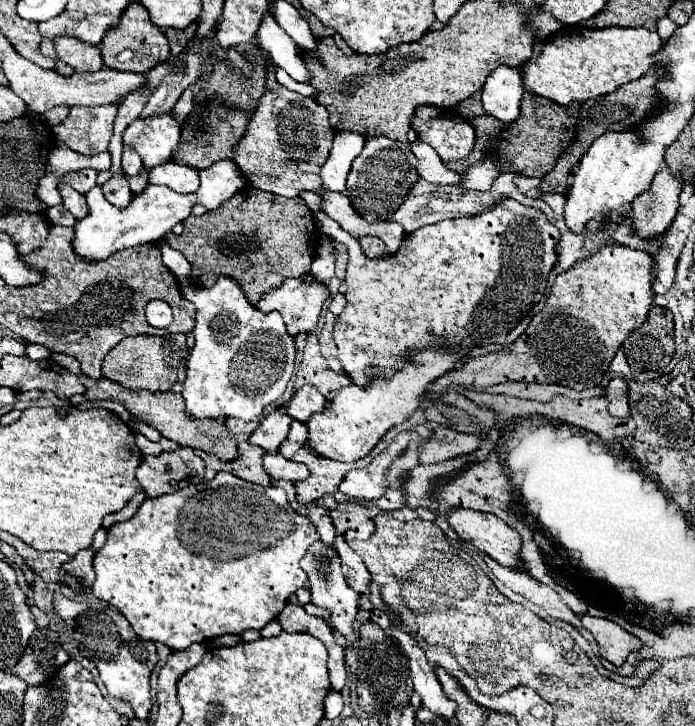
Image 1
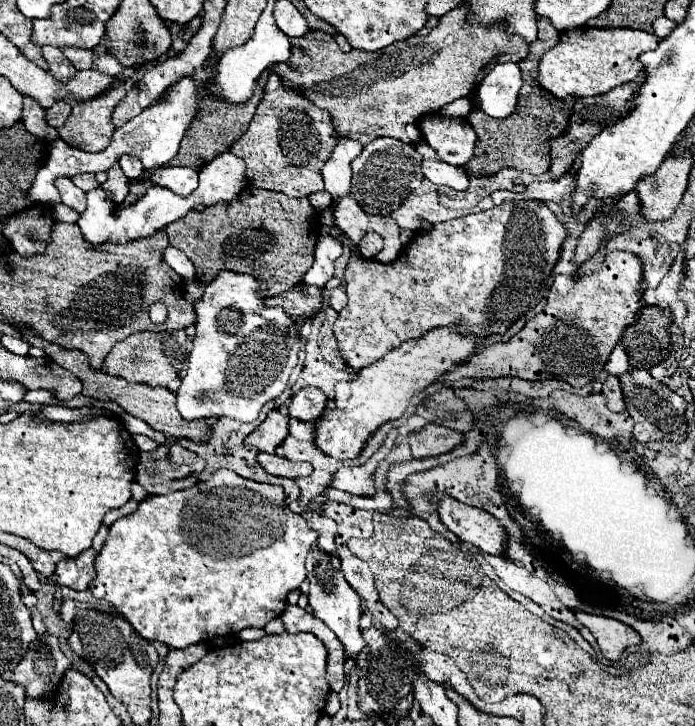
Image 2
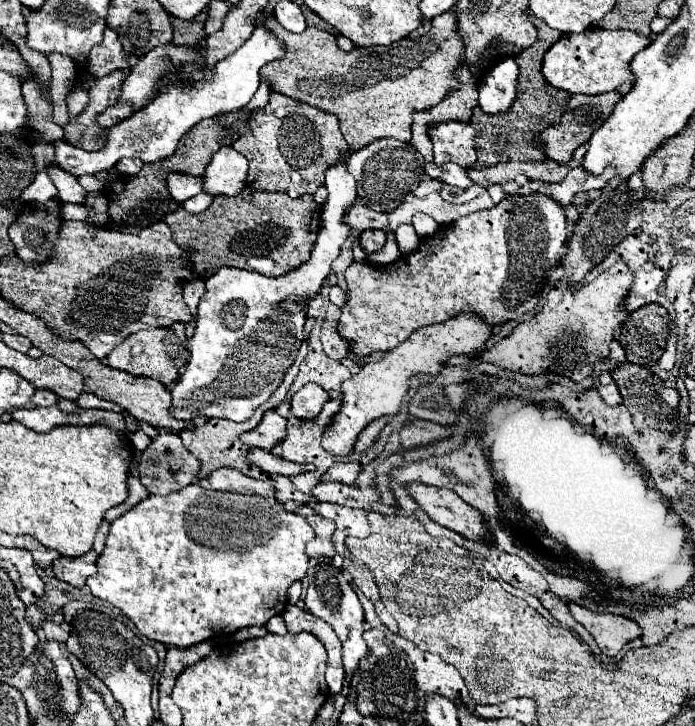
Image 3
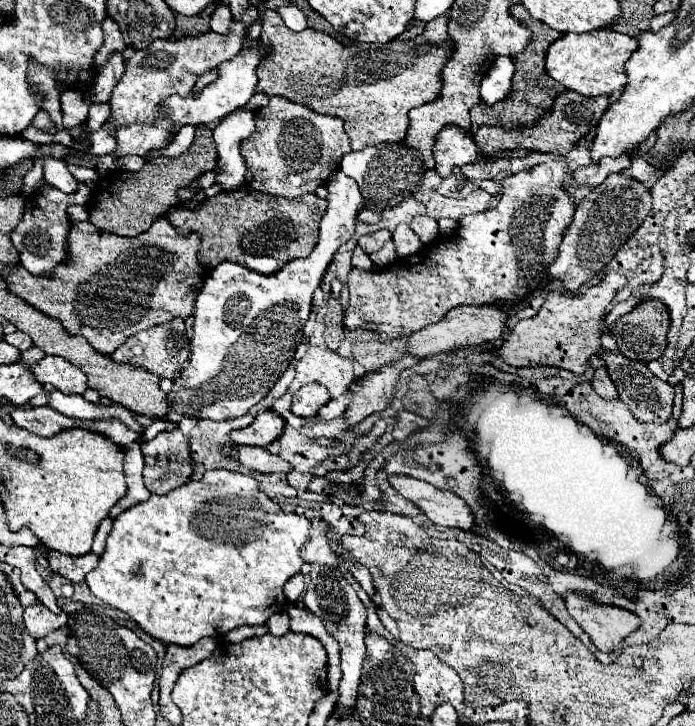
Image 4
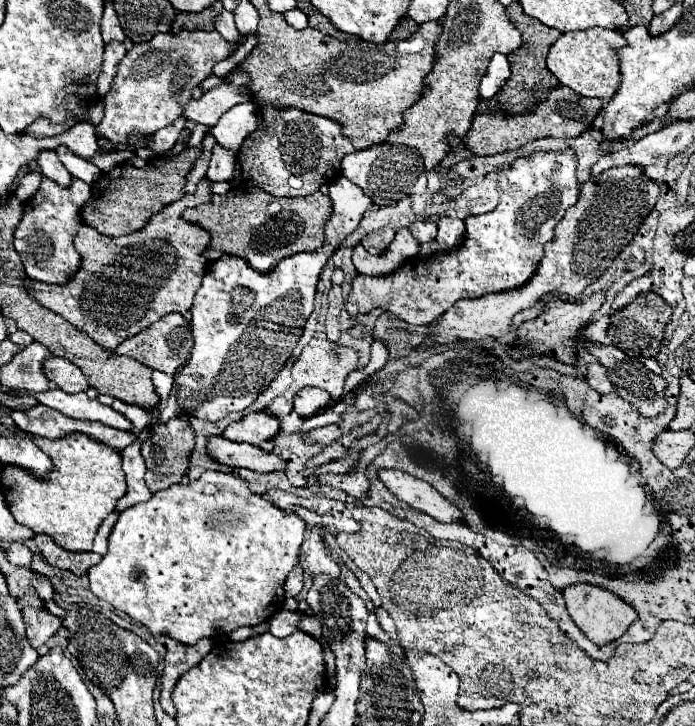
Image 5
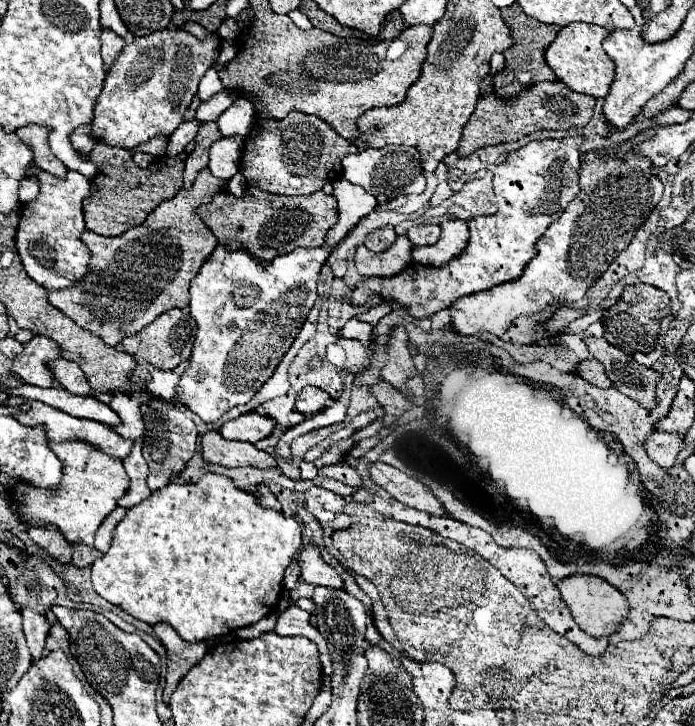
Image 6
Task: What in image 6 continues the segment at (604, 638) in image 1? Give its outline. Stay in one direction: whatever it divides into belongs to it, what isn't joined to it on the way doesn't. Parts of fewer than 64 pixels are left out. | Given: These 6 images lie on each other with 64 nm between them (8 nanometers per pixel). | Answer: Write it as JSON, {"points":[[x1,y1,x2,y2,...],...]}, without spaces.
{"points":[[572,574,570,578,566,576,558,582,558,590,560,590,566,606,570,608,574,620,580,624,582,630,586,630,592,636,612,634,628,612,624,594,620,590,616,590,616,586,612,586,610,582,606,582,604,578,598,578,598,576,590,576,590,574,578,574,578,576]]}

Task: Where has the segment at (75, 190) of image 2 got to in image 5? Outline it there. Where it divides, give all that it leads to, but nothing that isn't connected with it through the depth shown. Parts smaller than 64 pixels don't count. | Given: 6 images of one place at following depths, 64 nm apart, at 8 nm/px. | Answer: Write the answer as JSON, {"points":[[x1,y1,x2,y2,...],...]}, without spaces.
{"points":[[44,150,44,152,40,152,38,158,36,158,36,164,38,164,38,168,40,168,40,172,42,172,44,176,48,176,50,180,56,180,60,186,70,184,72,176,70,176,68,170,60,164,60,160,58,160,58,156,56,156,54,150]]}

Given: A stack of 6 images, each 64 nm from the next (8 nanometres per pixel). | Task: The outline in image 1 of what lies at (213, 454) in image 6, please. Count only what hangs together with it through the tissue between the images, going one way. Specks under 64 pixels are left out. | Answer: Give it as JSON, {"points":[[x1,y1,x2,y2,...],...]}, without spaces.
{"points":[[264,454,264,468,274,480,300,482,310,476,310,470,302,462,286,460,282,454]]}

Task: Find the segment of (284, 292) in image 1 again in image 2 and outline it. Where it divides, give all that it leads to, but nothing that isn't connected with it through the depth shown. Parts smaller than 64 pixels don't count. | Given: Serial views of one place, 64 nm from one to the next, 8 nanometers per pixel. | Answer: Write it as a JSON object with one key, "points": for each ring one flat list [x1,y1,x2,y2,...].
{"points":[[294,286,288,292,282,292,274,298,268,298,266,304,268,306,282,306,286,308,286,312,300,322,302,316,312,316,320,310,320,302,322,302,322,290,316,286]]}

